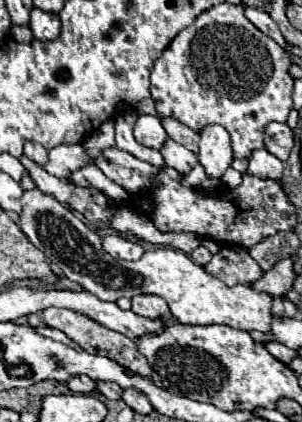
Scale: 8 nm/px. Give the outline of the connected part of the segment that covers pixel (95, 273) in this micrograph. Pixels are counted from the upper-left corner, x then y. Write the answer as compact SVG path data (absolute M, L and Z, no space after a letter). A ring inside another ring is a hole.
M31 189L23 193L21 205L23 211L19 213L19 227L29 237L29 241L45 253L45 257L59 269L61 275L79 283L85 291L93 293L101 301L117 301L119 297L131 299L145 293L163 297L171 309L171 315L185 325L221 323L243 331L267 331L271 325L273 299L269 295L259 293L249 285L223 285L179 249L151 249L145 251L139 261L113 259L109 253L105 253L103 239L55 197L39 189Z

